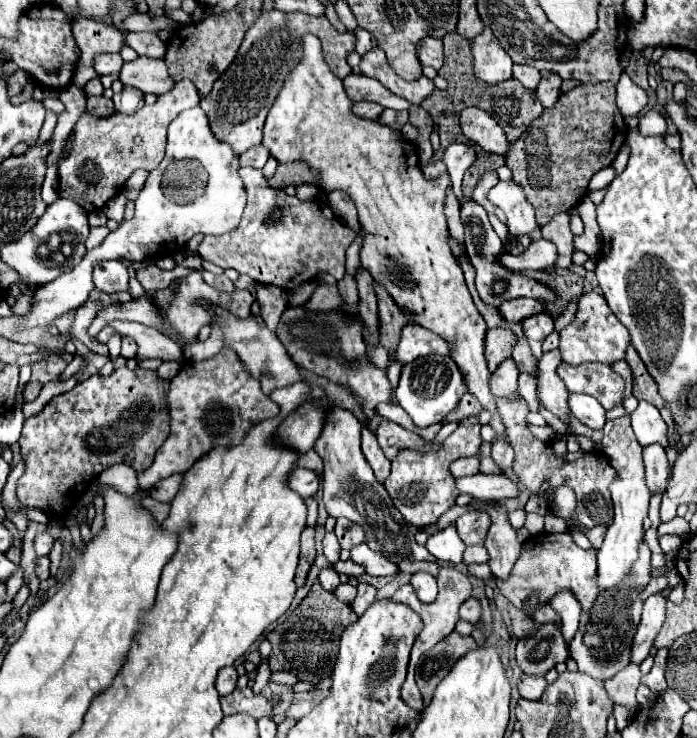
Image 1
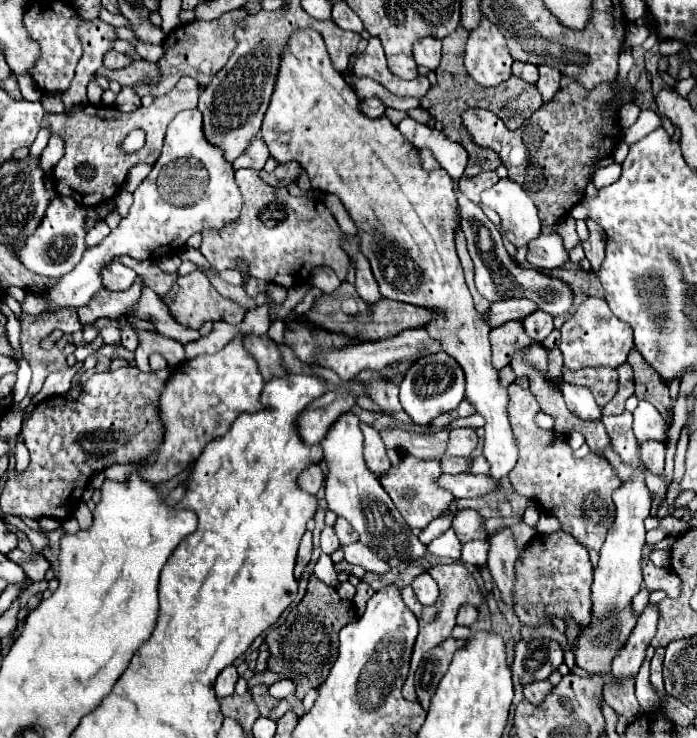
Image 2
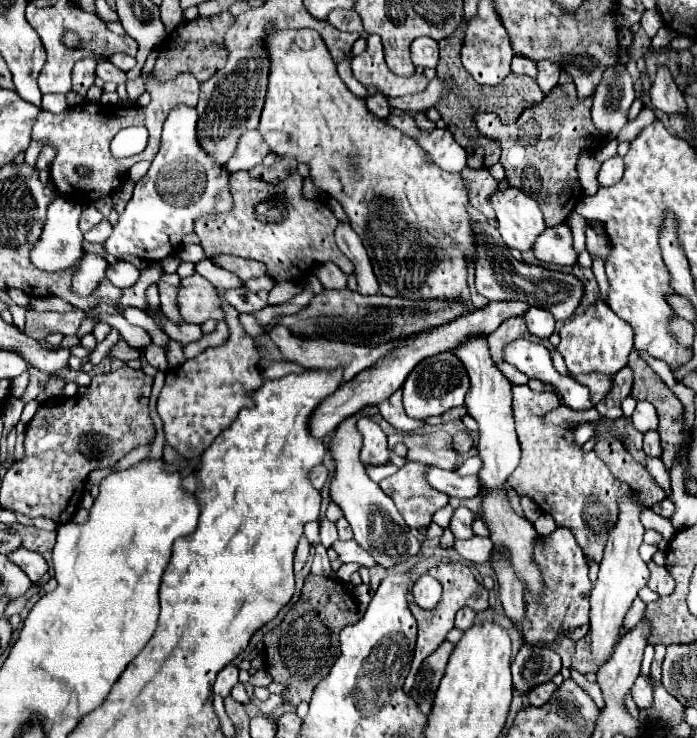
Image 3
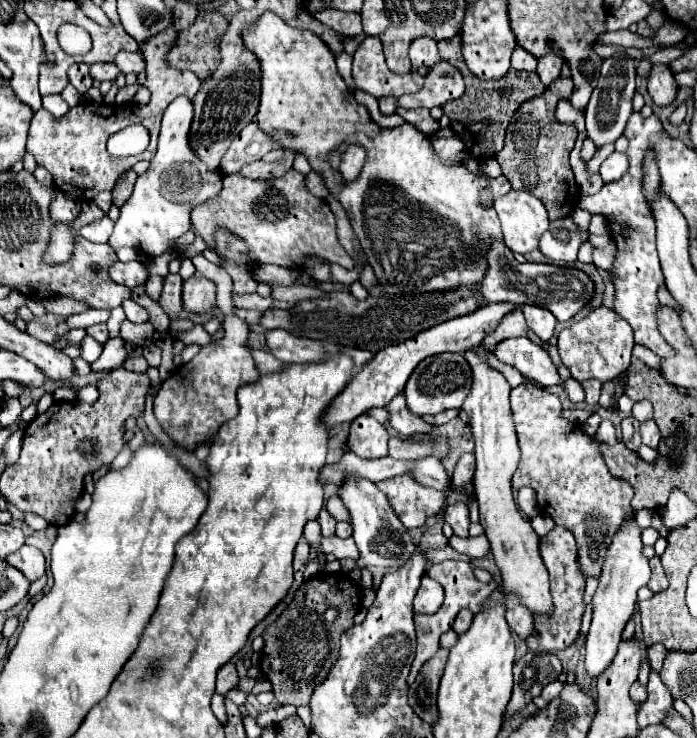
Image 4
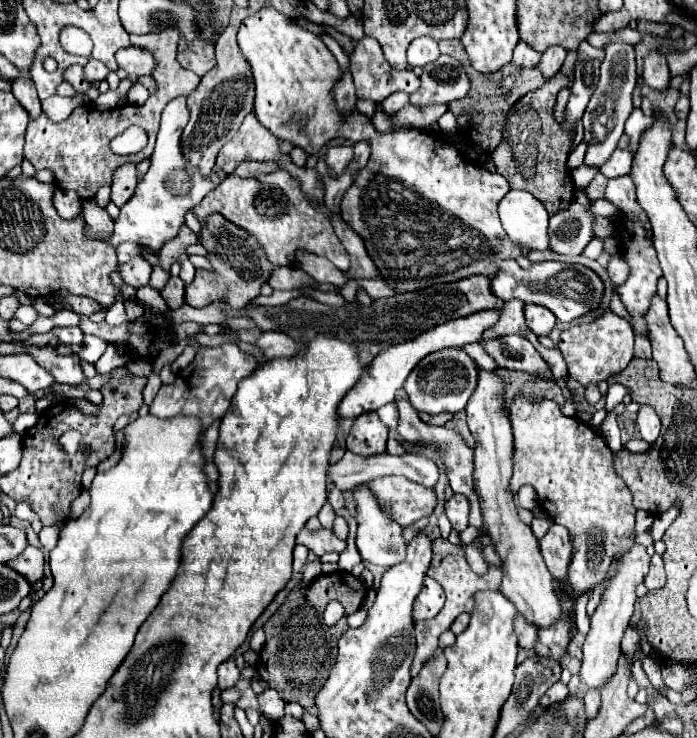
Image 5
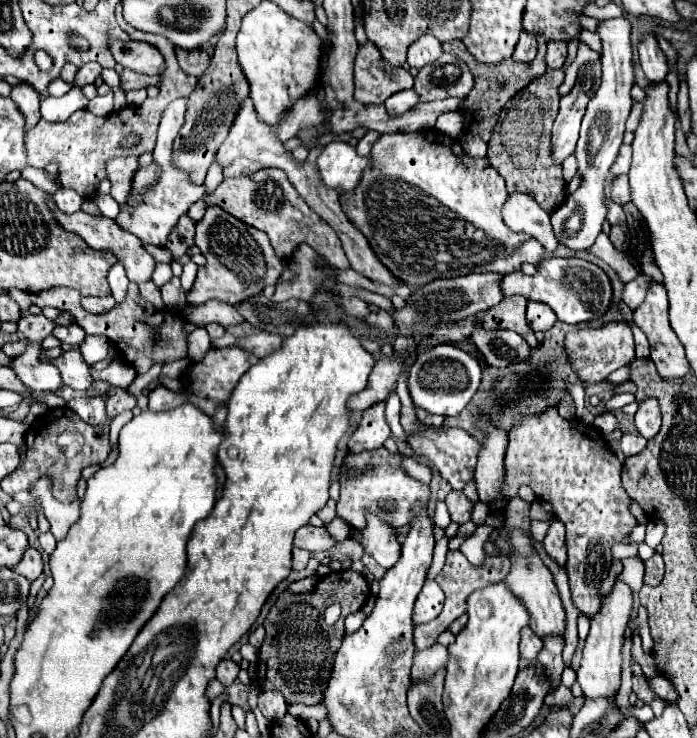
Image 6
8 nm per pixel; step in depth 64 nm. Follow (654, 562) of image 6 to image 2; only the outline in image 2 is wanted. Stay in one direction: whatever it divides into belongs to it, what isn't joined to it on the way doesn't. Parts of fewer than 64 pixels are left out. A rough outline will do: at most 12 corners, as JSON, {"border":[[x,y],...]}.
{"border":[[642,564],[645,585],[678,598],[680,578],[670,567]]}

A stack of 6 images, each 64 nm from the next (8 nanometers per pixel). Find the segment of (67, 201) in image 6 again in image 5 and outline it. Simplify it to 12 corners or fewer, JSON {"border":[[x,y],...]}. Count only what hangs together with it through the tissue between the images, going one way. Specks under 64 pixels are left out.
{"border":[[58,188],[54,208],[60,218],[70,220],[82,212],[76,192]]}

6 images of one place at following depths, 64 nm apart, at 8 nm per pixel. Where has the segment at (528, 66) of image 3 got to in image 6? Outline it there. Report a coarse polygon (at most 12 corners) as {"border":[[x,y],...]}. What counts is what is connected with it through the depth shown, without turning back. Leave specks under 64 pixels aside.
{"border":[[528,32],[520,34],[514,50],[516,62],[536,58],[536,38]]}

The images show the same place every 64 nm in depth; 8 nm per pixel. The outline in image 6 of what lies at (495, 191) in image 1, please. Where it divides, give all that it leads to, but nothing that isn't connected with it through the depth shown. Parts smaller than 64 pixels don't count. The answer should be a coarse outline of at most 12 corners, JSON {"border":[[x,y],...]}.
{"border":[[522,192],[506,198],[502,220],[512,232],[556,250],[550,216]]}

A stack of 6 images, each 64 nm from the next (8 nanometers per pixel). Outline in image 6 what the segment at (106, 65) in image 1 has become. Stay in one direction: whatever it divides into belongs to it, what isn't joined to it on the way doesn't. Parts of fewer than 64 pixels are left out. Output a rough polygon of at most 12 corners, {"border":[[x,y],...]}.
{"border":[[116,42],[118,64],[140,74],[160,74],[164,58],[146,42]]}

